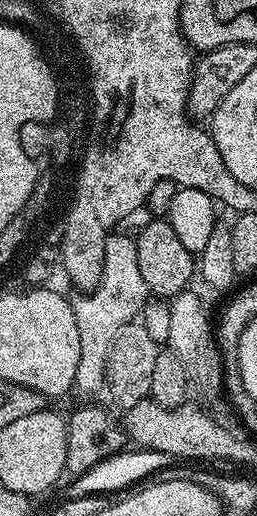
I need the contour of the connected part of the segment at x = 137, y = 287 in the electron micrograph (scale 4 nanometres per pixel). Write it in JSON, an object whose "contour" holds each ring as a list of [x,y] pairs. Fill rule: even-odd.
{"contour":[[[116,234],[109,240],[104,262],[106,272],[99,277],[97,287],[72,301],[75,322],[79,326],[79,367],[75,370],[75,388],[78,393],[100,393],[104,389],[104,366],[115,334],[142,315],[142,309],[151,296],[147,282],[143,282],[143,274],[139,274],[137,242],[132,235]]]}

